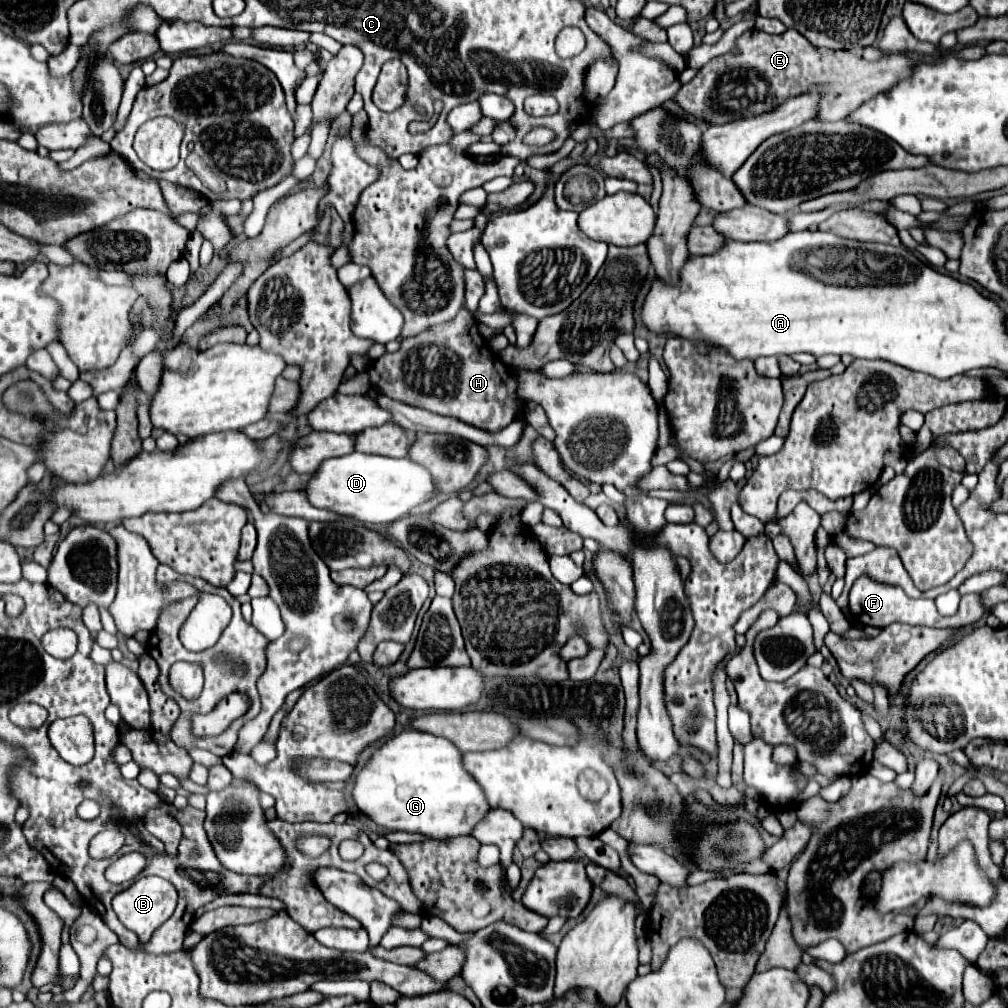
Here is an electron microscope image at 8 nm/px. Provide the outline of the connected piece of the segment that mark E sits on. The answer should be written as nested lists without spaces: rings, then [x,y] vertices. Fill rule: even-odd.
[[[752,28],[752,30],[746,30],[738,38],[736,44],[740,48],[738,56],[724,54],[724,56],[718,56],[718,58],[710,60],[706,66],[700,68],[700,72],[688,84],[684,84],[678,90],[678,94],[674,98],[688,114],[694,114],[696,118],[706,120],[710,124],[724,124],[724,122],[746,118],[746,116],[752,116],[752,114],[768,112],[768,110],[772,110],[772,106],[778,106],[786,98],[802,94],[804,90],[808,90],[808,86],[822,84],[822,98],[820,98],[818,116],[826,122],[836,122],[836,120],[842,120],[842,118],[850,116],[858,106],[862,106],[864,102],[882,94],[884,90],[890,90],[898,82],[908,80],[912,76],[912,70],[916,68],[916,64],[922,64],[922,62],[916,62],[908,56],[892,56],[892,58],[882,58],[878,62],[866,62],[862,56],[850,54],[846,50],[814,48],[796,30],[786,30],[784,34],[772,36],[772,34],[766,34],[766,32],[760,32],[760,30]]]

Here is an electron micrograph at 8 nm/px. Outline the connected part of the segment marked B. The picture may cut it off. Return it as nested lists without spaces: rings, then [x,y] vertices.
[[[146,876],[146,878],[138,878],[128,890],[124,890],[122,894],[118,894],[112,900],[114,912],[120,918],[120,922],[124,922],[126,928],[130,928],[138,934],[140,946],[144,942],[150,940],[150,934],[156,926],[160,926],[164,920],[168,920],[168,916],[174,912],[176,908],[176,888],[172,884],[168,884],[164,878],[158,876]]]

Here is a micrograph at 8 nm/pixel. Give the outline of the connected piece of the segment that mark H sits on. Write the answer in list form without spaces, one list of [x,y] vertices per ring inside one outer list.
[[[466,308],[452,322],[434,326],[414,338],[404,338],[402,348],[374,360],[368,374],[372,386],[378,384],[392,400],[454,416],[488,432],[502,430],[524,410],[524,400],[518,396],[518,380],[486,346],[478,334],[476,318]]]

